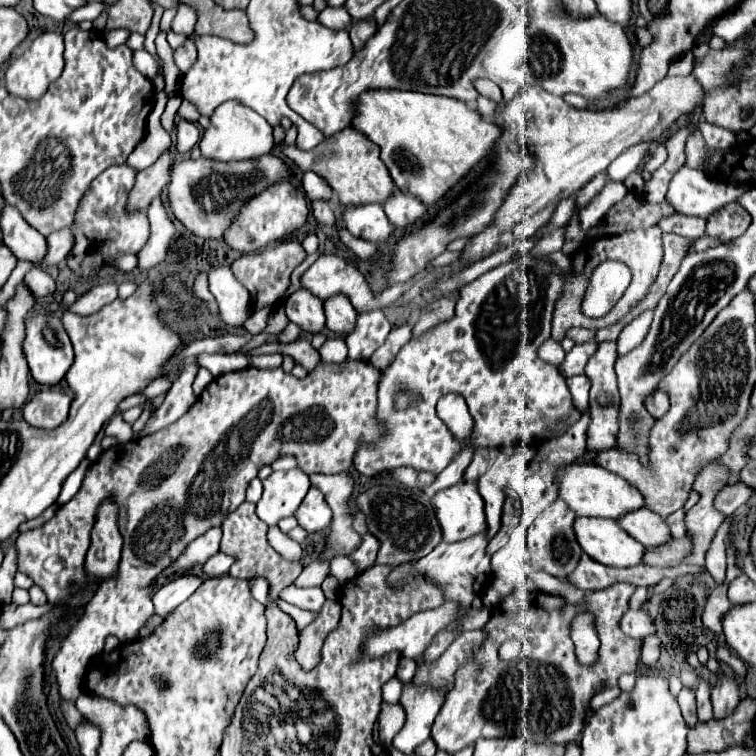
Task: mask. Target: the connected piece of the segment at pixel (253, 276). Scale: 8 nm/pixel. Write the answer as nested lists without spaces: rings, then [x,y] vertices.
[[[279,240],[279,242],[273,242],[273,244],[265,246],[265,250],[257,252],[257,254],[241,256],[239,260],[235,260],[231,264],[231,270],[233,270],[235,278],[243,286],[247,286],[249,302],[251,302],[253,312],[257,312],[261,308],[275,310],[283,302],[285,292],[291,286],[291,272],[305,260],[305,256],[307,256],[307,252],[301,246],[301,242],[297,242],[297,240]]]

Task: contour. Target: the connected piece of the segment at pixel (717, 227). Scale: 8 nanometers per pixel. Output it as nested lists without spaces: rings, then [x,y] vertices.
[[[729,204],[725,208],[721,208],[719,212],[715,212],[709,220],[707,220],[707,232],[709,236],[717,236],[723,242],[729,242],[737,236],[741,236],[751,224],[751,216],[749,212],[741,206],[741,204]]]

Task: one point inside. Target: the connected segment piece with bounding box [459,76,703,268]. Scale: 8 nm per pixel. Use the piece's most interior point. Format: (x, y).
(569, 147)

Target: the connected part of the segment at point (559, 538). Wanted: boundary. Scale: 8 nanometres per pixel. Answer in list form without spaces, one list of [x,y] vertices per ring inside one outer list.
[[[557,498],[549,508],[545,508],[541,512],[541,516],[529,528],[529,536],[527,536],[527,548],[533,554],[535,568],[545,570],[561,580],[565,580],[573,572],[573,568],[577,566],[577,562],[581,558],[581,546],[579,546],[579,542],[575,538],[575,530],[573,530],[575,518],[577,518],[577,514],[561,498]]]

